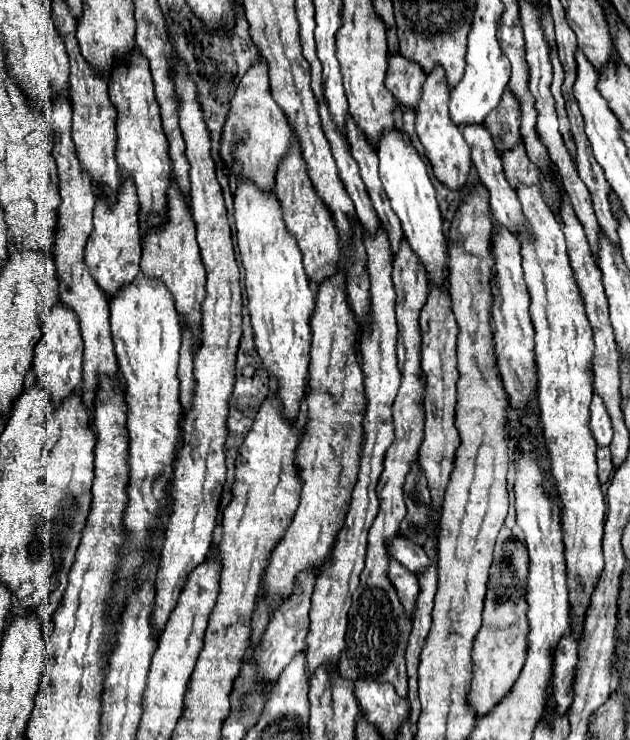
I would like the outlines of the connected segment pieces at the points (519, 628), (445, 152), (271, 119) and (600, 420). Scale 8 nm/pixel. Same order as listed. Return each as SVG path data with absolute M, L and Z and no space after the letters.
M509 536L501 544L499 558L491 568L483 610L483 626L477 632L473 646L473 680L469 690L469 704L475 708L477 716L487 714L511 690L525 664L527 634L529 634L527 600L525 600L527 574L529 574L527 548L519 538Z
M435 66L435 70L431 74L427 74L427 80L421 88L421 98L419 98L419 104L415 108L415 114L417 114L417 136L427 152L427 158L431 160L433 164L433 170L435 170L435 176L449 188L453 190L459 190L465 180L467 180L467 174L469 174L469 168L471 168L471 150L463 138L463 132L459 130L459 126L455 126L451 122L451 116L449 116L449 86L447 86L447 78L443 74L443 68L441 66Z
M259 56L251 70L241 78L235 96L231 98L231 110L227 116L227 122L223 126L223 138L221 138L221 158L225 164L239 164L243 172L263 190L269 190L275 184L275 172L279 166L279 160L285 156L289 142L293 138L293 130L287 122L287 116L277 106L271 94L269 86L269 66Z
M593 396L591 402L591 430L597 440L597 446L609 446L613 438L613 426L607 414L607 408L603 406L603 400Z

